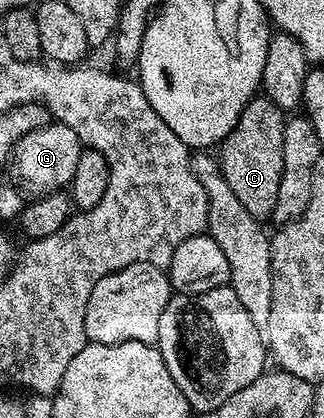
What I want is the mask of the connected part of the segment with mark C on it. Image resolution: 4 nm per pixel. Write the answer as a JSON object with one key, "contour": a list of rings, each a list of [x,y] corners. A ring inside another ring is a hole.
{"contour":[[[255,95],[248,102],[242,112],[242,118],[232,127],[228,136],[220,142],[222,157],[220,156],[220,168],[228,187],[232,187],[232,195],[244,203],[248,215],[259,219],[266,219],[271,216],[276,207],[276,195],[280,192],[280,175],[284,171],[284,111],[274,101],[268,100],[264,95]]]}

